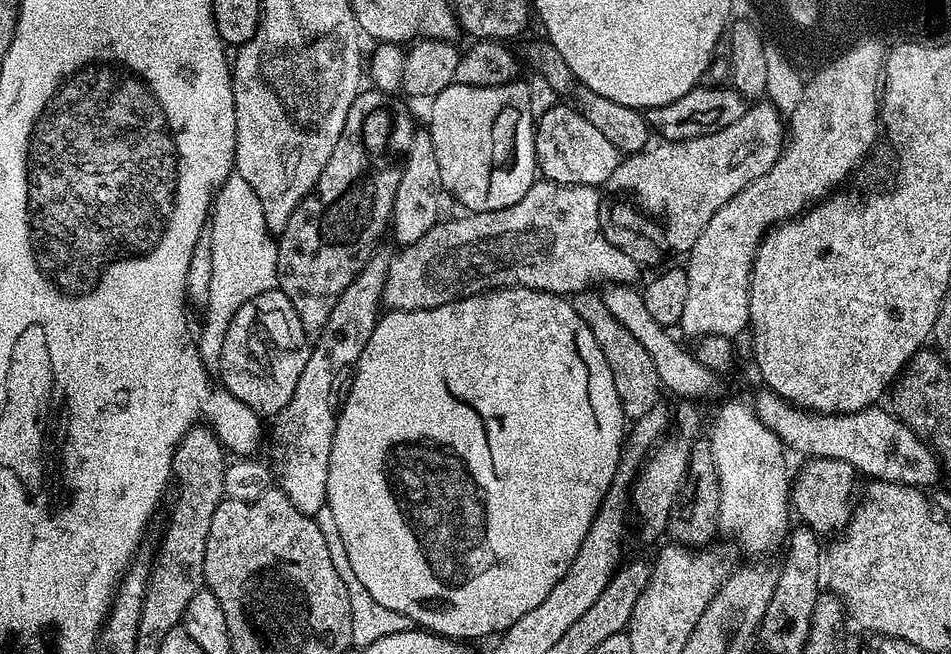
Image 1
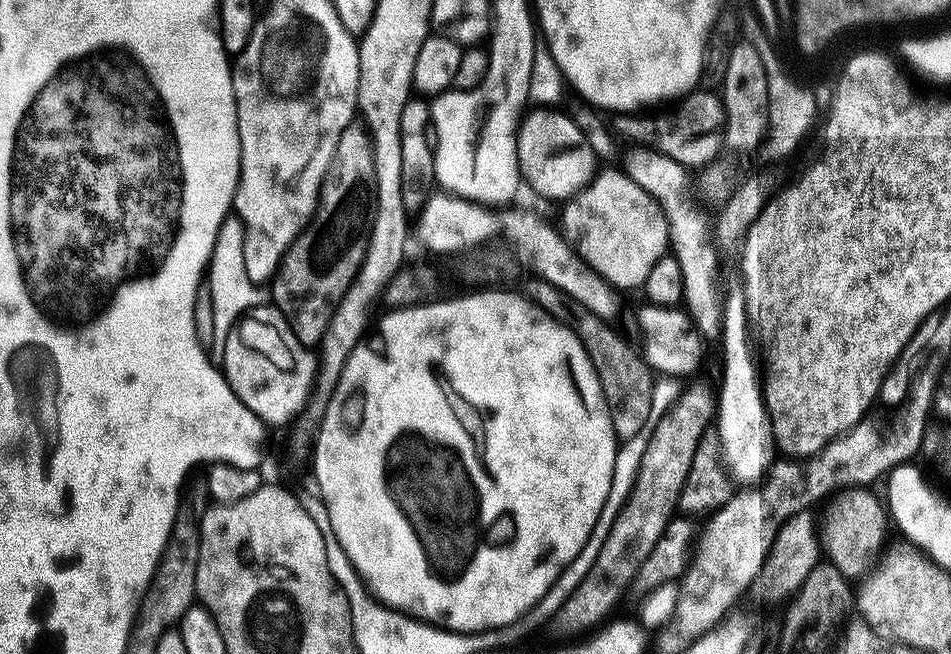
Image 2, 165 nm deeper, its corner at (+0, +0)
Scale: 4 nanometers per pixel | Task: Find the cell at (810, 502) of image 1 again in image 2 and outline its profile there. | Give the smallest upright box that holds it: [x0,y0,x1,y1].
[822,490,890,578]

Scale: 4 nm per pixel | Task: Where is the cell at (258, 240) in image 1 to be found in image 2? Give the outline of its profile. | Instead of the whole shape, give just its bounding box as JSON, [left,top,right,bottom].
[206,214,270,362]

